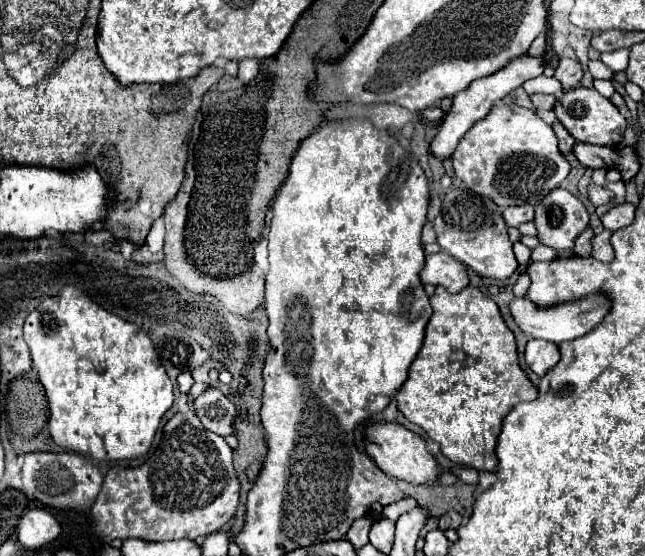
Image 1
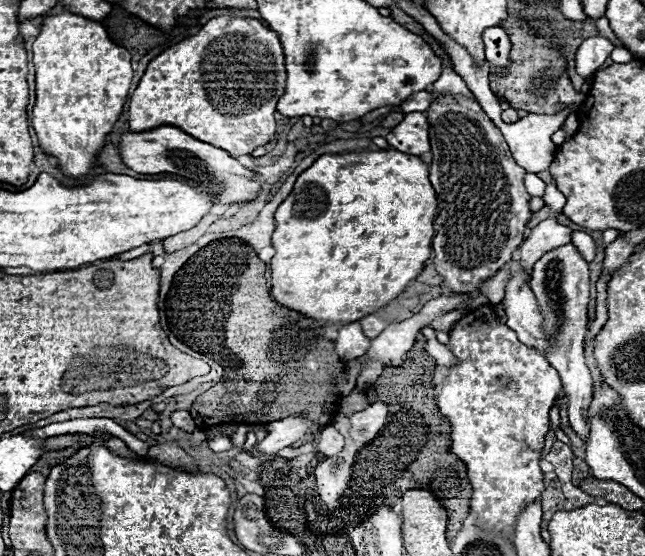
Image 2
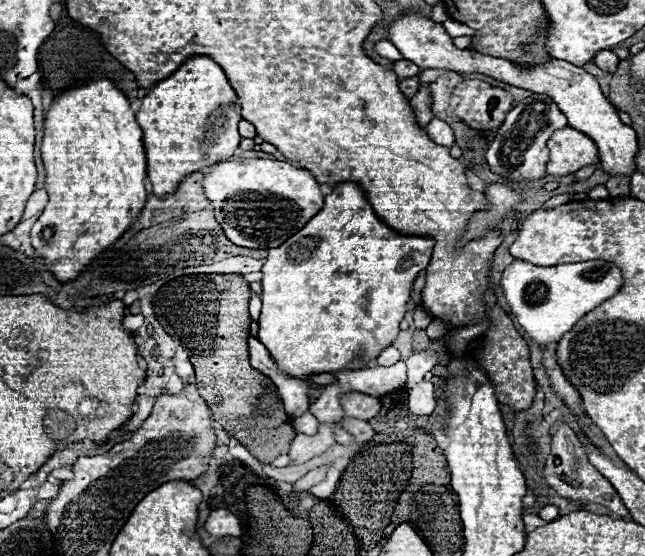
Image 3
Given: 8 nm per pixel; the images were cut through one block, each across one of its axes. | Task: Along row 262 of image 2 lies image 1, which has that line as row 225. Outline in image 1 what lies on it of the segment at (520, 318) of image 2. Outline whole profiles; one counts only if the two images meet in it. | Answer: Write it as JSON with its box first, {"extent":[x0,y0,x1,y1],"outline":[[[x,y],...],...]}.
{"extent":[502,204,534,228],"outline":[[[522,204],[522,206],[516,206],[516,208],[504,208],[502,218],[508,226],[518,228],[520,224],[534,220],[534,208],[530,204]]]}

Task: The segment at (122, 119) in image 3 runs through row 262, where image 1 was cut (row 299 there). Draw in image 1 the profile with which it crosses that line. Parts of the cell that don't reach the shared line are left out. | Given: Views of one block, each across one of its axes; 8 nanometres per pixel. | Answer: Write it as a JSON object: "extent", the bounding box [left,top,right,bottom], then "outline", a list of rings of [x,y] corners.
{"extent":[24,285,174,460],"outline":[[[66,285],[64,291],[61,291],[56,296],[56,301],[53,304],[40,304],[34,312],[28,314],[26,322],[24,322],[24,340],[30,348],[30,354],[32,354],[32,364],[38,372],[38,380],[40,384],[44,386],[46,390],[46,398],[48,398],[48,408],[50,408],[50,418],[48,418],[48,432],[52,436],[52,440],[70,450],[70,452],[76,452],[76,454],[86,454],[94,460],[134,460],[134,458],[140,458],[144,456],[148,450],[150,450],[150,444],[152,444],[152,438],[158,430],[158,424],[162,420],[162,416],[172,408],[172,402],[174,402],[174,394],[172,394],[172,382],[170,378],[166,376],[166,370],[164,366],[160,364],[158,360],[158,354],[154,352],[154,346],[152,346],[152,340],[136,326],[136,324],[130,324],[122,318],[116,318],[114,314],[106,312],[104,308],[100,308],[96,302],[92,302],[88,296],[80,296],[78,298],[78,289],[75,286]]]}

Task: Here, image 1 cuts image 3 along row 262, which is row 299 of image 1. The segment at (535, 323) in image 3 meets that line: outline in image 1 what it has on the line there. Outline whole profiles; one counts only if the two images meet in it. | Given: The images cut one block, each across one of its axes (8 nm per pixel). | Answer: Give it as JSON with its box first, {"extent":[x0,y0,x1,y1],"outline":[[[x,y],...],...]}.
{"extent":[508,292,612,344],"outline":[[[594,292],[584,298],[560,302],[556,306],[548,306],[548,308],[542,308],[542,306],[534,304],[530,298],[522,296],[522,298],[512,298],[508,308],[510,308],[514,322],[528,338],[542,338],[542,340],[560,344],[566,340],[574,340],[574,338],[590,332],[594,326],[598,326],[604,320],[604,316],[610,312],[610,304],[612,302],[610,302],[610,296],[606,296],[606,292]]]}

